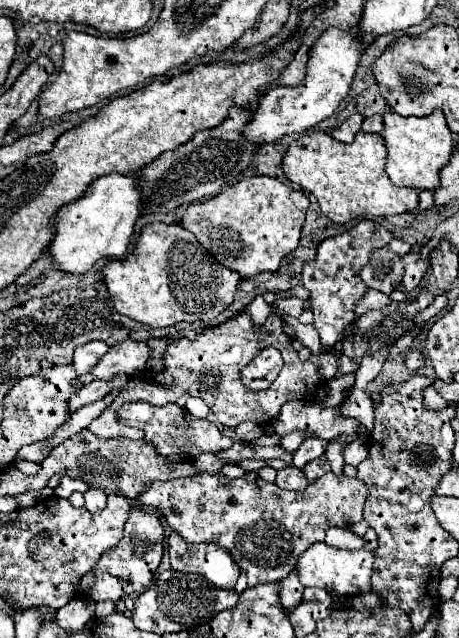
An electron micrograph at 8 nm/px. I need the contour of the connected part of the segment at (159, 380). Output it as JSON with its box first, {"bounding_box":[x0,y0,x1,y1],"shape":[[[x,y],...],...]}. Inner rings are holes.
{"bounding_box":[87,313,339,441],"shape":[[[237,313],[229,321],[199,333],[195,339],[183,337],[179,341],[169,343],[163,359],[165,359],[165,369],[161,373],[133,375],[129,379],[125,391],[121,391],[115,397],[115,401],[87,429],[93,435],[97,435],[99,439],[117,439],[117,437],[129,437],[133,441],[143,439],[141,429],[129,429],[129,427],[117,423],[117,419],[115,419],[117,409],[123,403],[129,403],[133,399],[143,399],[151,405],[175,403],[177,397],[181,397],[183,393],[189,393],[191,397],[201,397],[205,401],[205,405],[211,409],[211,413],[225,427],[237,427],[243,421],[263,425],[267,421],[273,421],[277,417],[277,411],[281,409],[281,405],[287,401],[293,401],[293,399],[313,401],[317,389],[327,385],[331,379],[335,379],[335,373],[339,369],[337,357],[333,351],[325,351],[317,357],[309,357],[309,361],[301,361],[297,357],[297,351],[291,345],[291,337],[287,337],[283,331],[281,317],[275,313],[269,315],[267,323],[259,331],[253,331],[249,313]],[[261,347],[279,349],[285,365],[283,365],[279,377],[271,383],[271,387],[267,391],[249,391],[243,387],[239,373],[257,355],[257,349],[261,349]]]}

